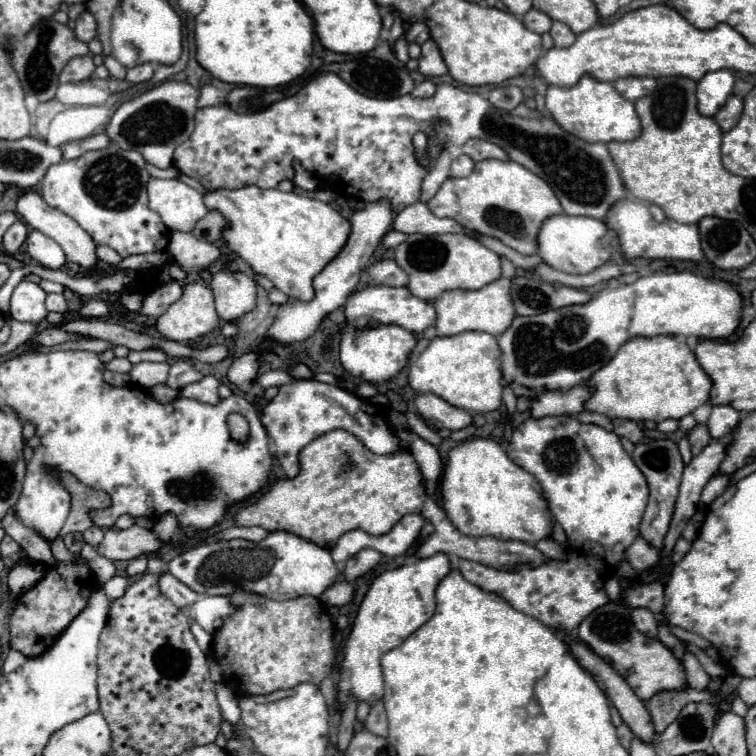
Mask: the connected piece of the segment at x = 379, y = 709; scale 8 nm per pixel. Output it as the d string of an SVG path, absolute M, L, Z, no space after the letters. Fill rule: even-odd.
M376 702L370 708L370 716L364 722L364 728L376 736L386 736L388 734L388 722L386 722L386 710L382 702Z

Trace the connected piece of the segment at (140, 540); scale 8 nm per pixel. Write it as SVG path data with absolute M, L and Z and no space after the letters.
M134 524L126 530L108 528L104 540L98 546L98 554L108 560L132 560L140 554L152 554L160 548L162 544L160 540L156 540L154 530Z

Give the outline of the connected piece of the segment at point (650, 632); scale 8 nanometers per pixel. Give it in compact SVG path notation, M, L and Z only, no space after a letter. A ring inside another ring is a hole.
M636 608L636 610L632 610L632 622L634 622L634 626L636 626L642 634L646 634L646 636L650 636L650 638L656 638L658 620L656 620L656 616L654 616L650 610L646 610L646 608Z

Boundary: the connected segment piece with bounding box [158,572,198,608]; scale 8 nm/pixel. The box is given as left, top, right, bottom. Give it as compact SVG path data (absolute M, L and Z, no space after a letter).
M164 572L158 582L160 582L160 592L166 598L170 598L178 608L188 606L188 604L192 604L198 598L198 594L194 590L190 590L186 584L176 580L170 572Z

